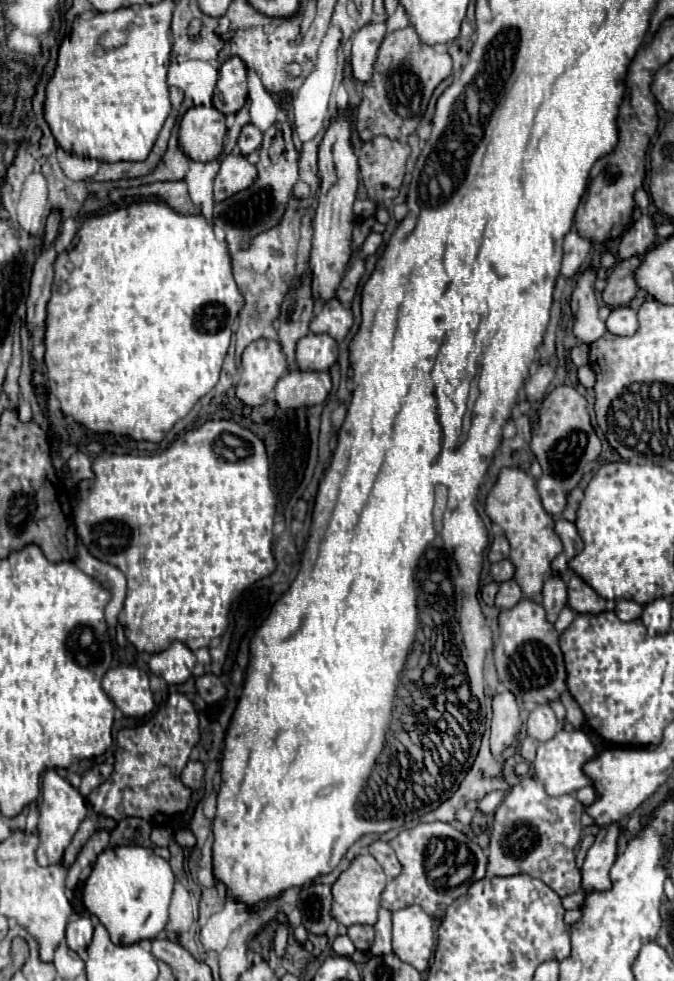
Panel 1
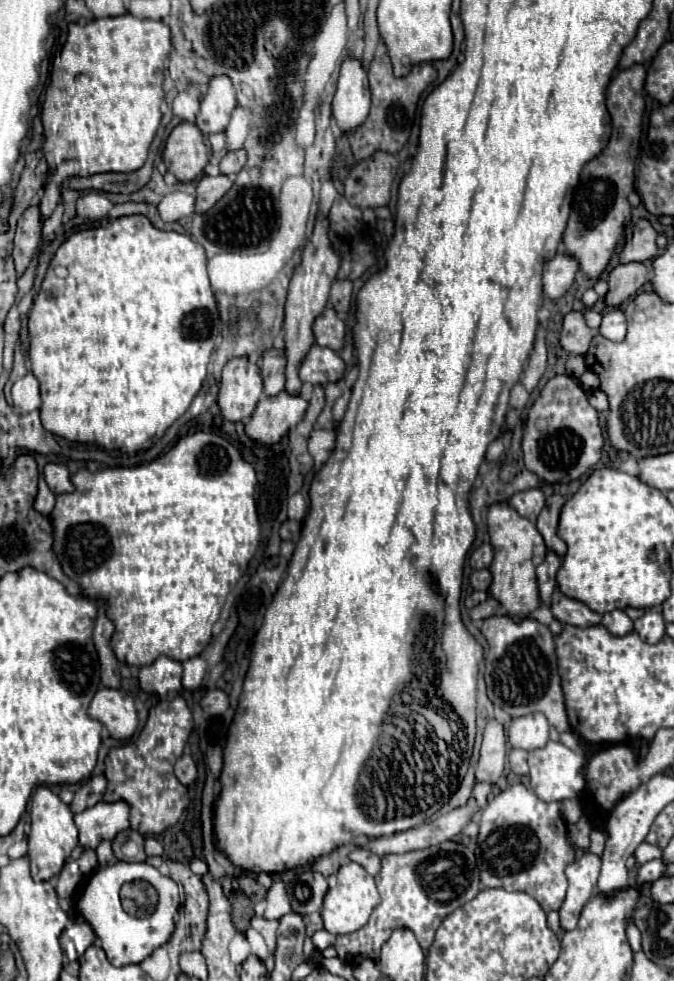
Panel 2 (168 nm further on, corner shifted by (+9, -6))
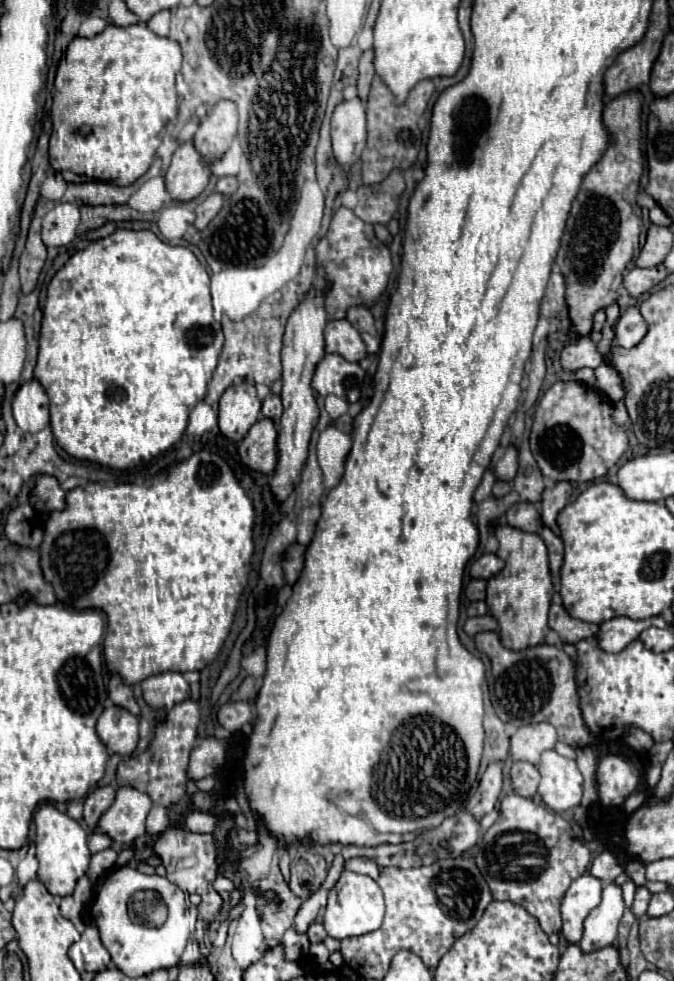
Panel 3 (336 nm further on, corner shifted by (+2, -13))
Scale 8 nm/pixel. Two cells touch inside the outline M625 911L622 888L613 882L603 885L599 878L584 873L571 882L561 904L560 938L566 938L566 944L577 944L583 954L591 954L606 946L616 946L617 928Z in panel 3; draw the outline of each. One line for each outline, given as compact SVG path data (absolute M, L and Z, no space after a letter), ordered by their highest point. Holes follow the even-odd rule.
M584 873L571 882L561 904L560 938L566 944L577 944L582 938L584 919L598 907L601 901L603 883L590 873Z
M613 882L603 885L600 904L584 919L582 938L577 942L583 954L616 946L618 923L624 911L621 886Z

